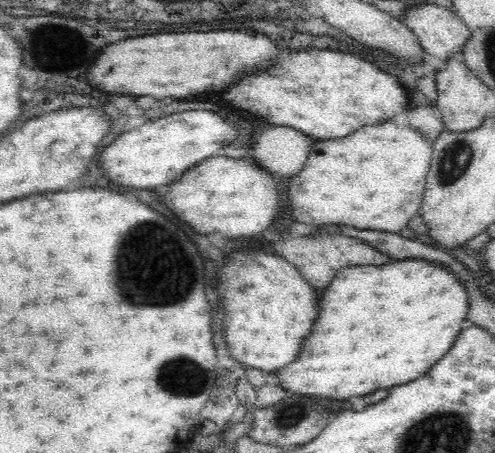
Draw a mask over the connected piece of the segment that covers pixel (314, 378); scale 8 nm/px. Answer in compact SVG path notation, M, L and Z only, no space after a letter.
M410 258L410 260L396 260L394 264L382 264L382 266L350 266L338 270L330 286L322 292L320 296L320 316L314 322L312 334L306 338L306 344L302 346L302 352L298 360L290 366L284 366L276 372L271 380L280 384L280 387L288 392L296 393L302 396L311 396L314 398L336 398L336 400L348 400L350 396L366 396L368 392L374 392L378 388L390 388L396 384L406 384L410 380L416 380L422 376L426 370L430 370L454 344L462 330L462 320L466 320L468 314L468 293L462 280L459 280L448 268L442 268L442 265L436 266L426 260Z

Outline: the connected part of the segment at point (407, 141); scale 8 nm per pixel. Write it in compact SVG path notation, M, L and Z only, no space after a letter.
M382 122L378 126L360 128L346 138L316 142L310 150L306 166L288 182L288 200L292 216L304 224L318 226L348 226L358 230L400 232L408 226L410 218L420 214L420 204L426 190L426 174L432 158L432 142L410 126Z

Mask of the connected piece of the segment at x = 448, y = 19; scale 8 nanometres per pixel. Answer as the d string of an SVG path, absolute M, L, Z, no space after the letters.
M435 3L415 5L406 10L398 19L418 37L424 51L441 60L446 60L450 53L461 52L463 45L469 38L468 27L459 19L459 16L452 10L440 7Z

